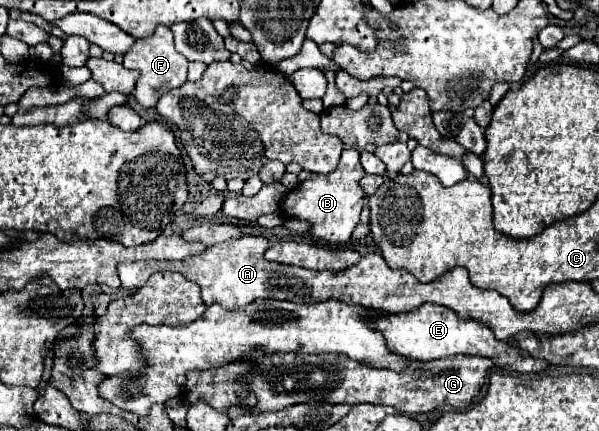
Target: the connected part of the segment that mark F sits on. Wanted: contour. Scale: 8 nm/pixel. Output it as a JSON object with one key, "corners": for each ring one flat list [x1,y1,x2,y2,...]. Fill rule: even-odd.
{"corners":[[160,25,160,27,156,27,156,31,154,31,152,37,134,41,132,49,124,55,124,67,140,71,140,77,138,77,136,87,132,91,132,95,136,97,136,101,142,107,154,107,164,93,168,93,174,87,180,87,186,81,188,59,184,59,184,55,180,55,176,51,176,47,172,43,172,31,170,31,170,27]]}

